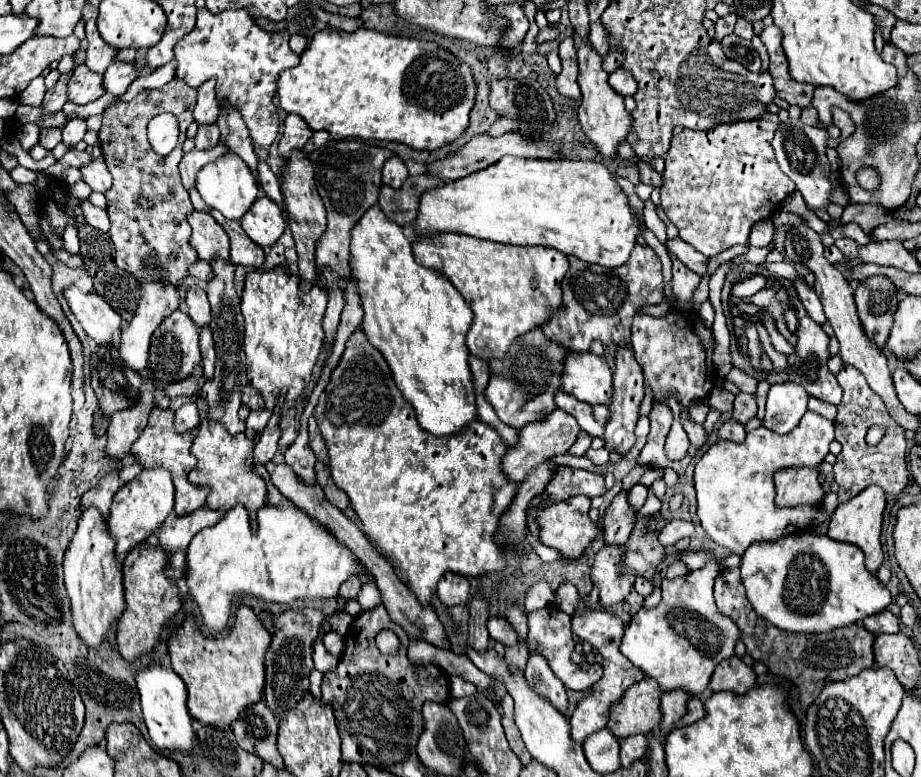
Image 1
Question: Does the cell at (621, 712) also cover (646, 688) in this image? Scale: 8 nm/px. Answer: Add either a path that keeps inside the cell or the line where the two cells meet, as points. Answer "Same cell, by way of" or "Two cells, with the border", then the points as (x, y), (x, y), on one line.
Same cell, by way of (633, 695)

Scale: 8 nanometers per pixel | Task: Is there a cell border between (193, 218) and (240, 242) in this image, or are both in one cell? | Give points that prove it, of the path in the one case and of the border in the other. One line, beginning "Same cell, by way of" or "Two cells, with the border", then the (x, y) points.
Two cells, with the border (212, 215), (212, 217), (214, 217), (214, 219), (224, 228), (224, 231), (226, 231), (226, 233), (228, 234), (230, 240), (230, 260)

